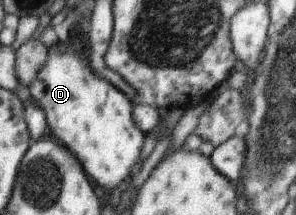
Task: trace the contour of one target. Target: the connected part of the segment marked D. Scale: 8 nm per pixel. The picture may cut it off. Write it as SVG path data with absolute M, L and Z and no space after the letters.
M63 30L57 45L48 49L47 63L39 75L33 79L30 91L37 105L45 111L47 126L53 138L63 141L75 158L85 165L85 173L112 193L131 173L131 167L137 163L143 133L133 123L133 107L129 99L117 91L111 83L97 77L83 57L83 43L79 37L70 37Z

